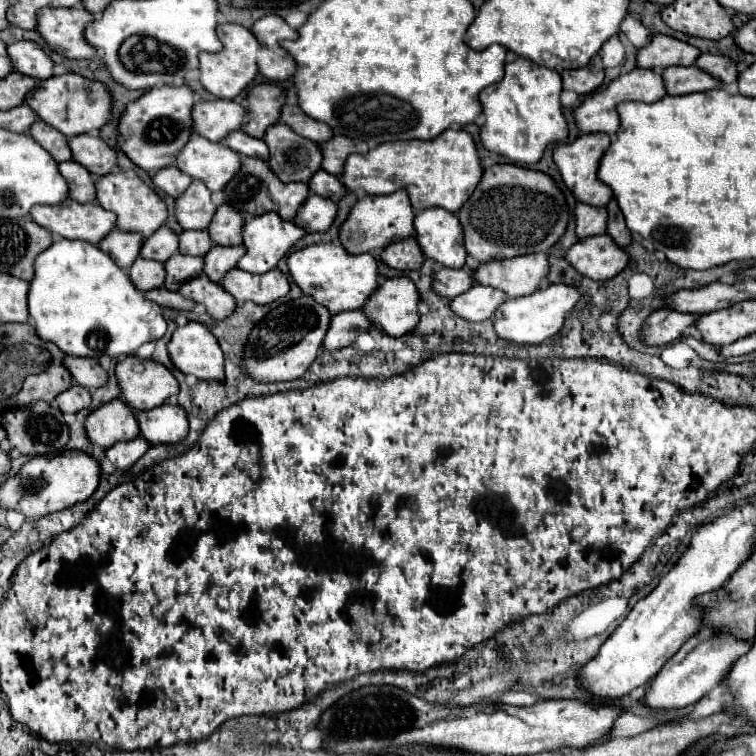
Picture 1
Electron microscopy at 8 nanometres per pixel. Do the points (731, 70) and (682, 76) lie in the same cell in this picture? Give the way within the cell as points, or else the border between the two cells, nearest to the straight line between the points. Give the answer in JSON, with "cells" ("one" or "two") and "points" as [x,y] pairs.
{"cells":"two","points":[[695,64],[701,71],[705,71],[705,73],[709,73],[709,75],[718,79],[722,83],[722,87]]}

